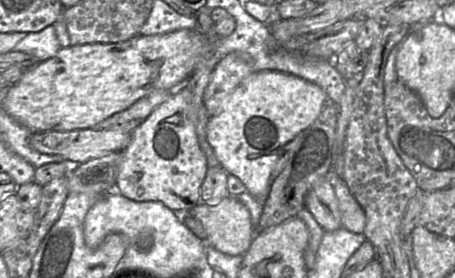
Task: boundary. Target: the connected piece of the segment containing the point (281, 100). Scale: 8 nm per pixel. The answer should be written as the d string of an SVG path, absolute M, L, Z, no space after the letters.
M256 71L228 94L214 115L209 118L206 129L207 140L220 166L228 174L238 177L247 191L263 204L276 178L274 165L277 162L278 150L311 126L328 101L326 93L320 86L301 77L280 71Z

